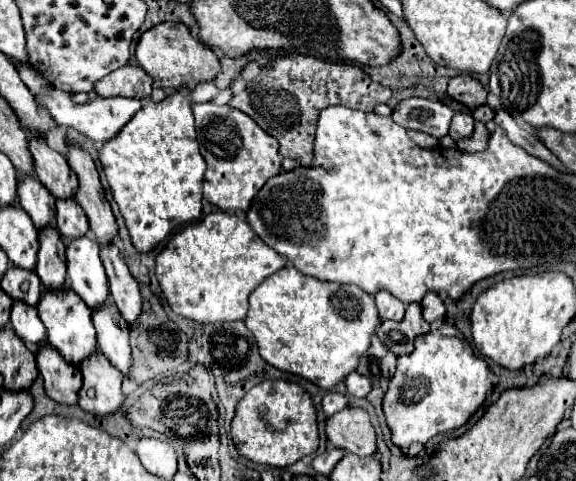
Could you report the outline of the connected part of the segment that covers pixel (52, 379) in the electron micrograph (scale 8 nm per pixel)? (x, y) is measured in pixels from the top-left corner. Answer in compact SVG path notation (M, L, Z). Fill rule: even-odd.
M43 342L41 346L39 346L39 350L37 350L37 368L39 368L39 372L41 372L41 376L43 376L43 380L45 380L45 392L53 398L53 400L57 400L59 404L77 404L77 392L81 390L81 372L79 372L79 368L77 366L73 366L73 364L69 364L51 344L47 344L47 342Z

